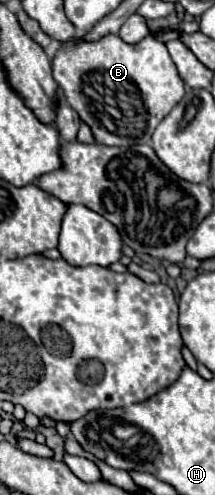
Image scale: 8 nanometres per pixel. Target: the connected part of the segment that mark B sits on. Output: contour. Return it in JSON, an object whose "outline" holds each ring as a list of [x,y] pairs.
{"outline":[[[105,36],[97,42],[71,40],[61,44],[51,62],[53,62],[53,78],[61,86],[69,106],[77,110],[79,118],[91,128],[95,142],[105,146],[151,144],[149,138],[157,128],[157,124],[185,96],[185,82],[181,80],[165,44],[155,40],[153,36],[147,36],[137,44],[127,44],[119,36]]]}

